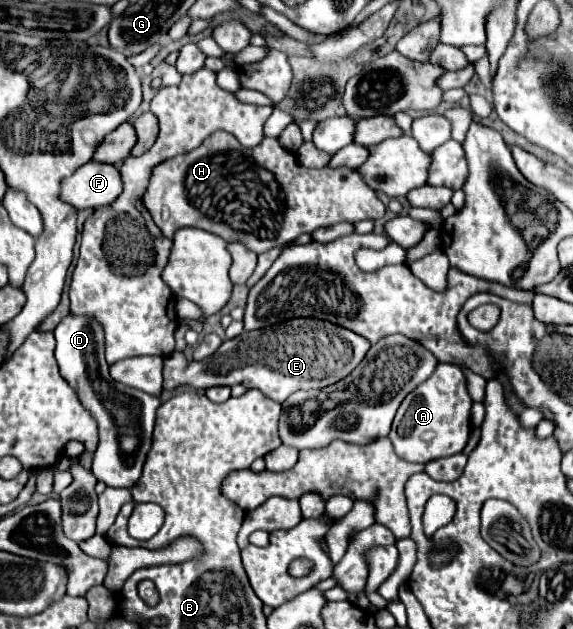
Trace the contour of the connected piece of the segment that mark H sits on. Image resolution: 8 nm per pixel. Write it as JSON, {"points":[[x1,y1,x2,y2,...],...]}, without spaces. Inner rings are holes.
{"points":[[215,131,197,149,157,165,143,201,167,239,173,239,177,229,199,227,229,243,239,241,255,253,339,221,357,223,385,215,385,205,357,169,309,169,275,137,247,149,227,131]]}

